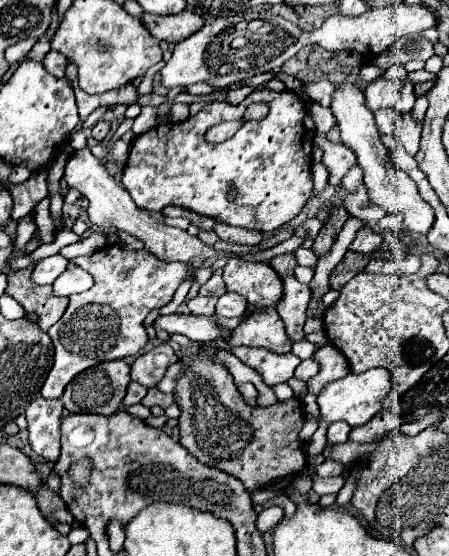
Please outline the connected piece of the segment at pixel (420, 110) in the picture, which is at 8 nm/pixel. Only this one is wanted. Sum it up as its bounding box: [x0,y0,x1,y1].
[411,95,429,124]

